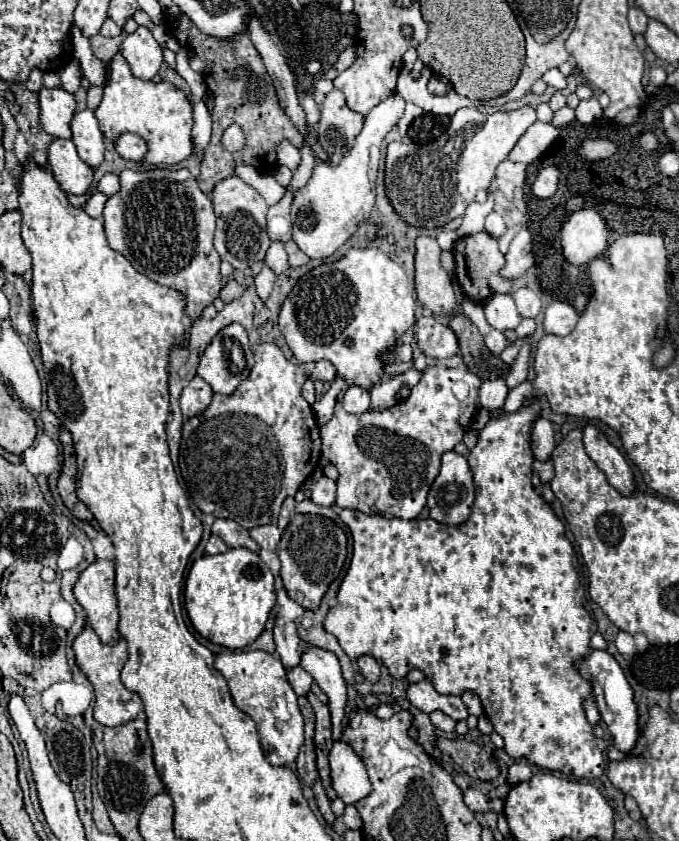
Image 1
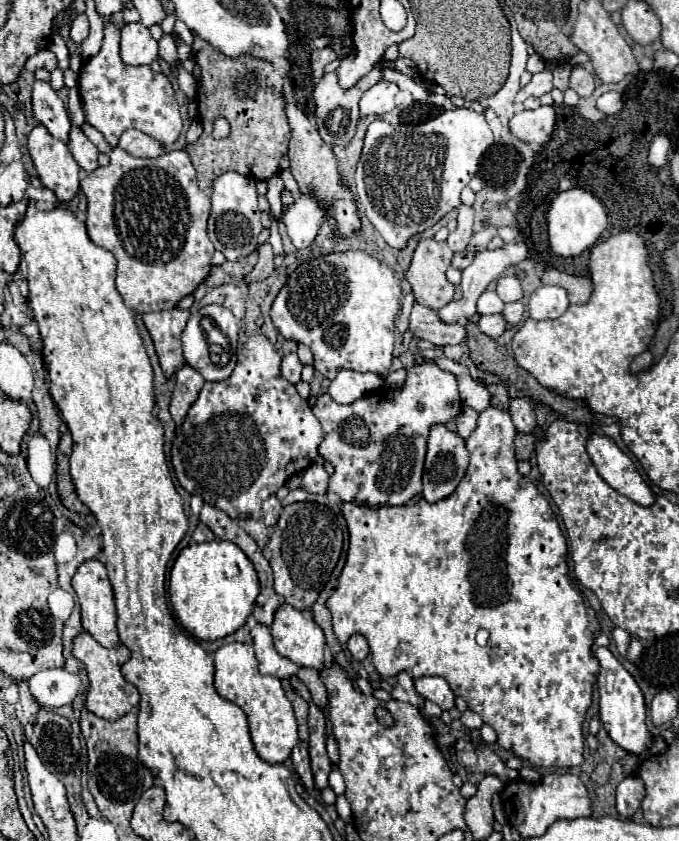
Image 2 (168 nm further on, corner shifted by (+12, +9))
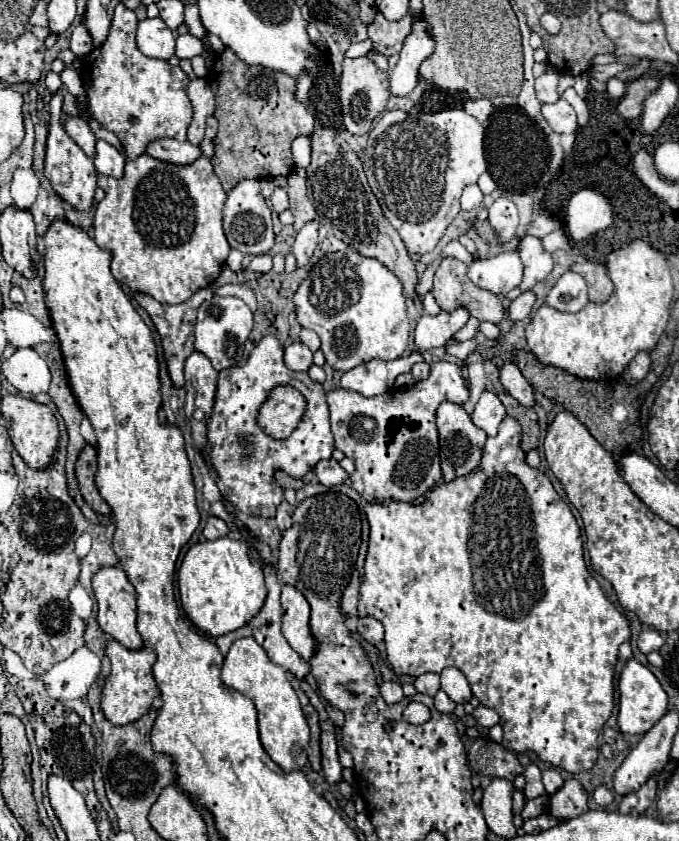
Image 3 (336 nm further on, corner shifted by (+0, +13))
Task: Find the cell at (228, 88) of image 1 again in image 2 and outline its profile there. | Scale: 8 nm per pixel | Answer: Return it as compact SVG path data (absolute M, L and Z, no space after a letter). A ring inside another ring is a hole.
M194 39L192 45L196 63L200 65L200 85L198 87L198 119L204 127L198 143L188 145L188 153L196 167L198 183L202 191L208 191L216 177L226 171L236 171L252 179L270 179L280 171L280 159L288 153L290 125L286 117L284 103L284 79L266 61L254 57L230 59L216 51L212 45ZM224 117L230 123L230 135L224 141L214 141L212 123Z

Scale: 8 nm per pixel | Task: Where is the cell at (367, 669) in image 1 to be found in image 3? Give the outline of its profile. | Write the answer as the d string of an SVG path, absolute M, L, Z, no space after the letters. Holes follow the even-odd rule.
M374 617L358 619L358 633L360 633L362 639L366 639L372 645L378 645L384 639L384 627Z

